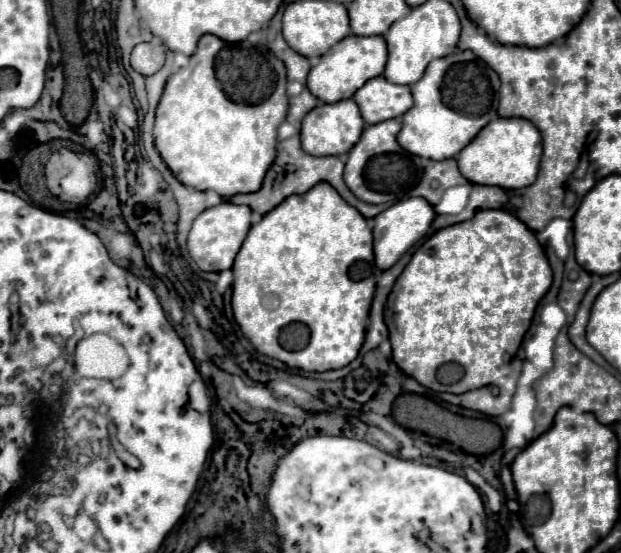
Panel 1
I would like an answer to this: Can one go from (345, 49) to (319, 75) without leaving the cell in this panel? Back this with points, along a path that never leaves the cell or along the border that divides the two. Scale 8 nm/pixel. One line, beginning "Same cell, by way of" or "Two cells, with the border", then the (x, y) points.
Same cell, by way of (332, 74)

